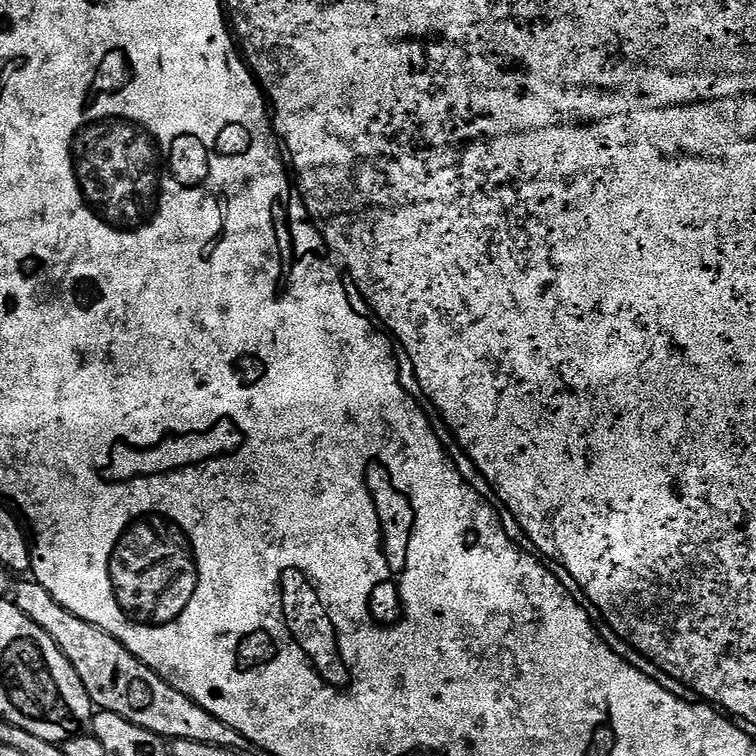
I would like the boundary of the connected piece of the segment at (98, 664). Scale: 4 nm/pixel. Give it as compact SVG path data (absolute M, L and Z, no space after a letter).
M24 578L15 585L14 603L30 622L42 626L50 638L62 650L62 654L74 666L78 678L82 678L82 686L86 686L86 694L90 694L93 705L101 712L113 712L134 726L142 726L154 734L163 736L169 741L189 740L199 744L208 744L211 748L227 748L229 753L253 751L254 746L238 730L226 726L210 710L198 706L186 694L182 694L173 684L168 684L162 677L150 670L130 650L126 650L110 634L106 634L98 626L70 614L66 606L62 606L35 579Z

